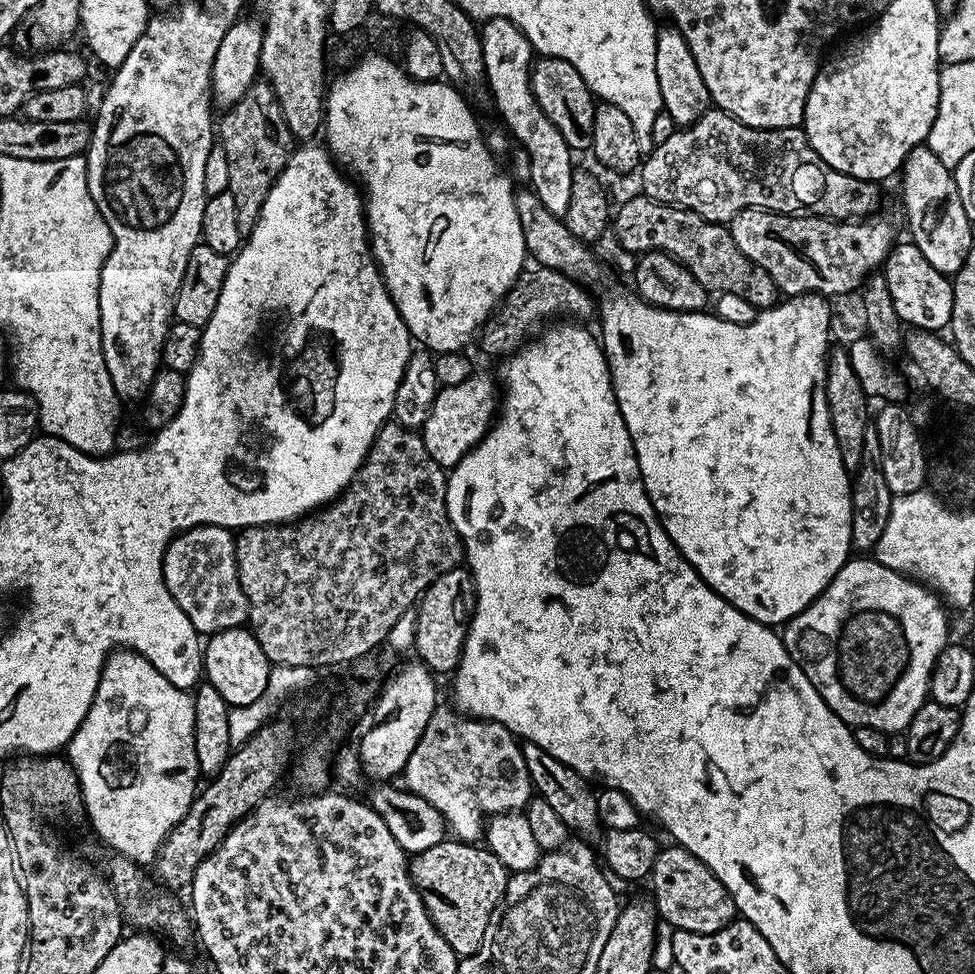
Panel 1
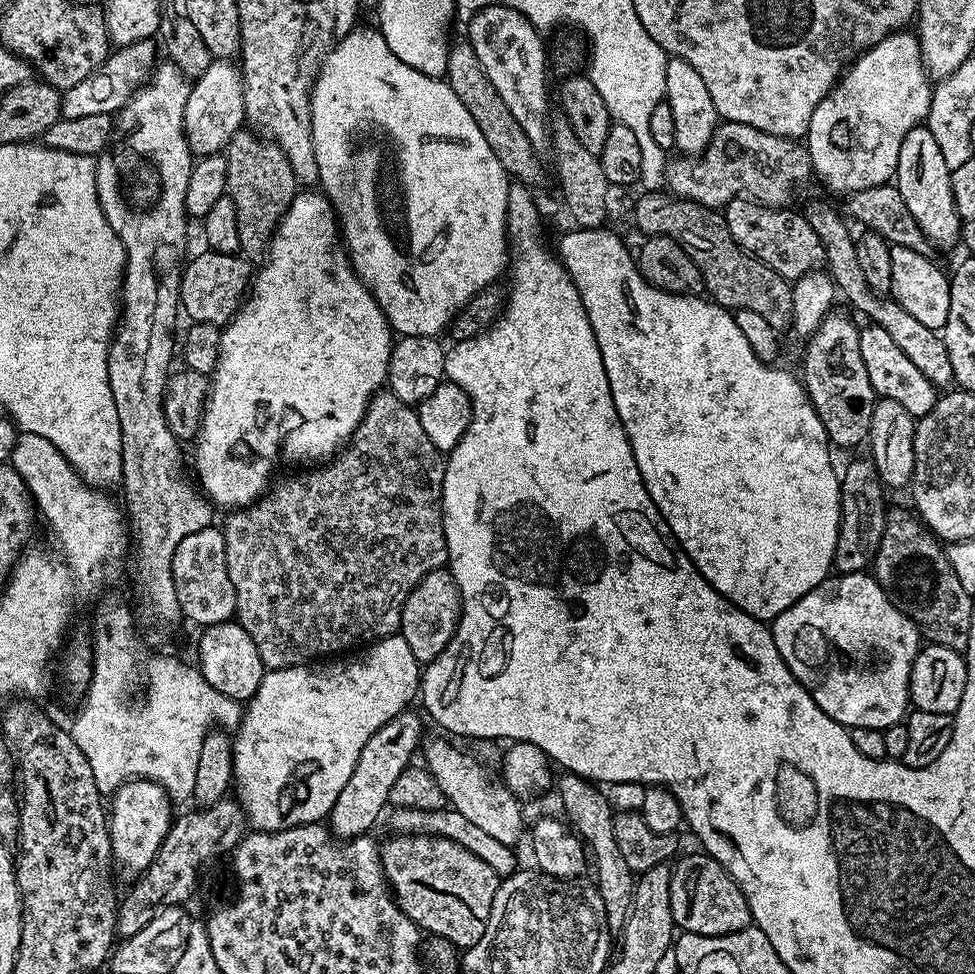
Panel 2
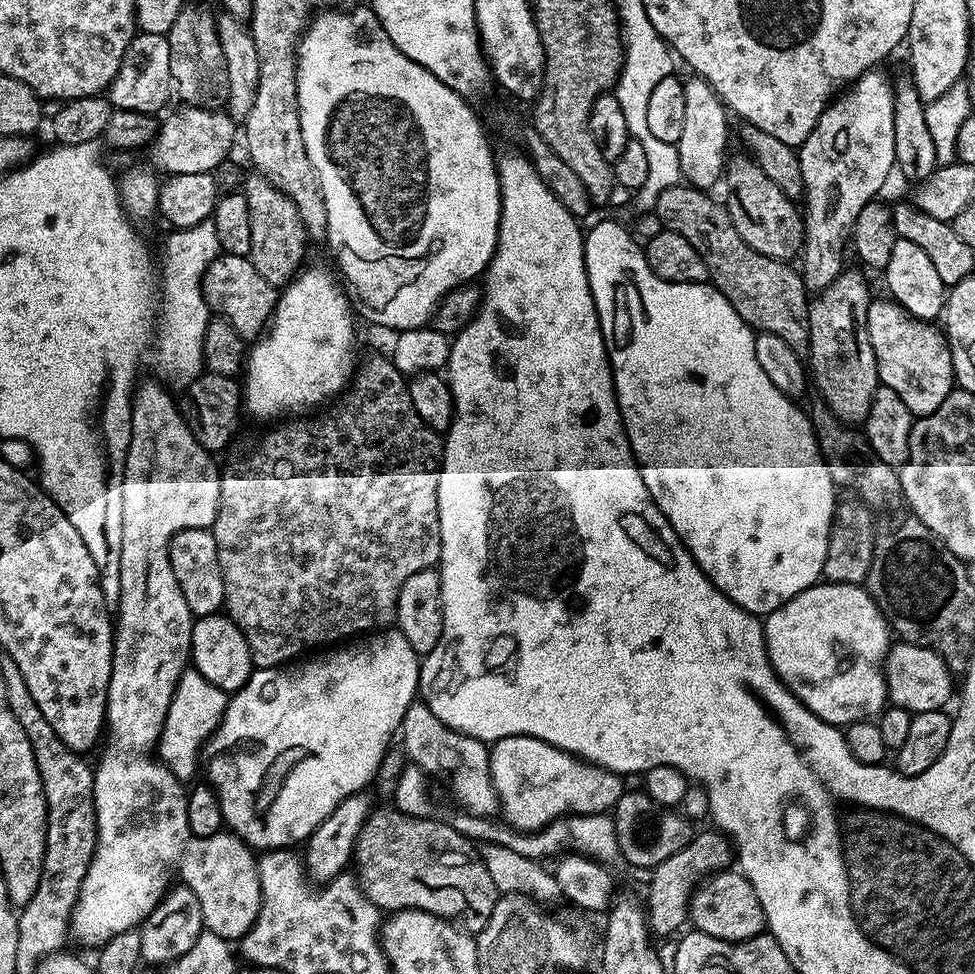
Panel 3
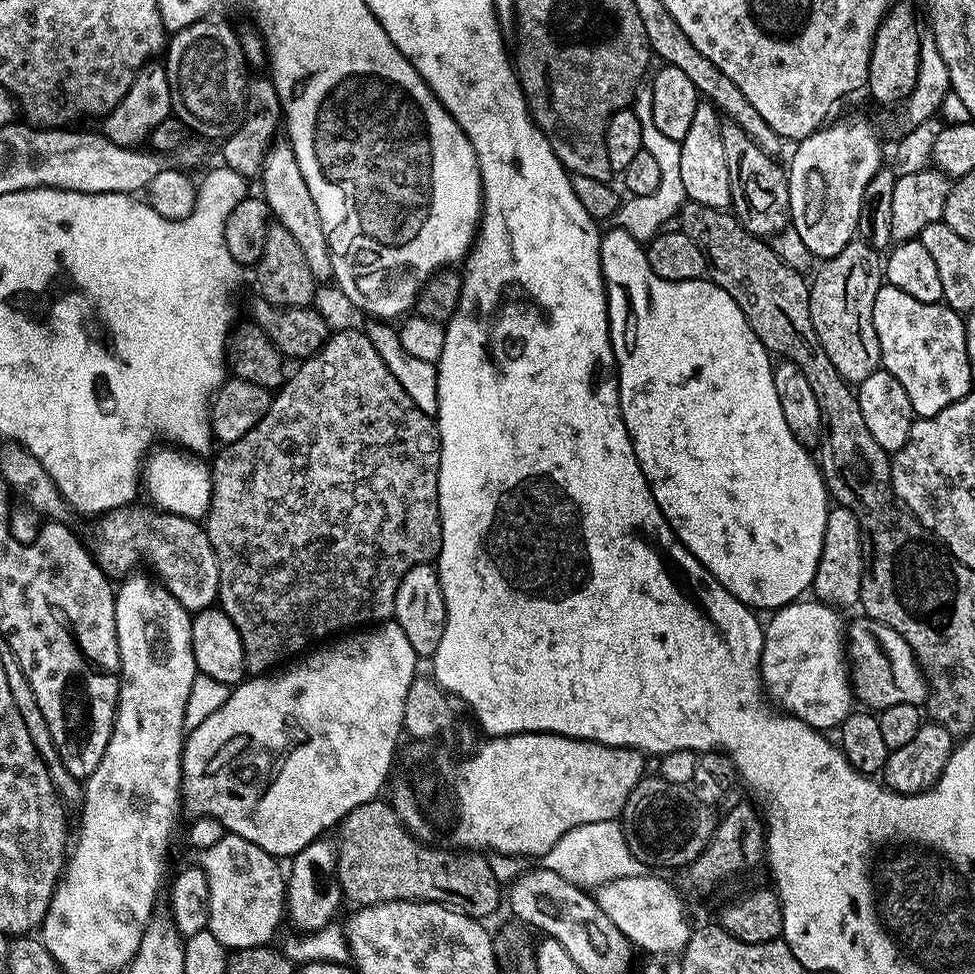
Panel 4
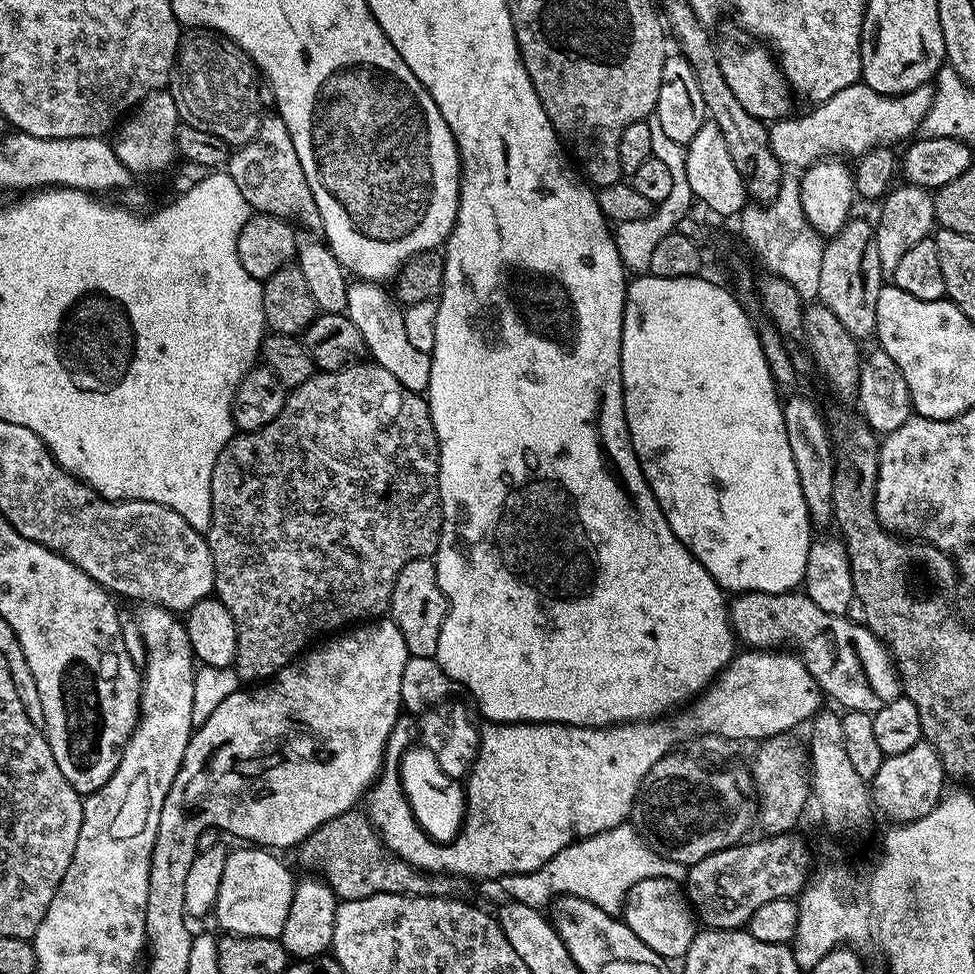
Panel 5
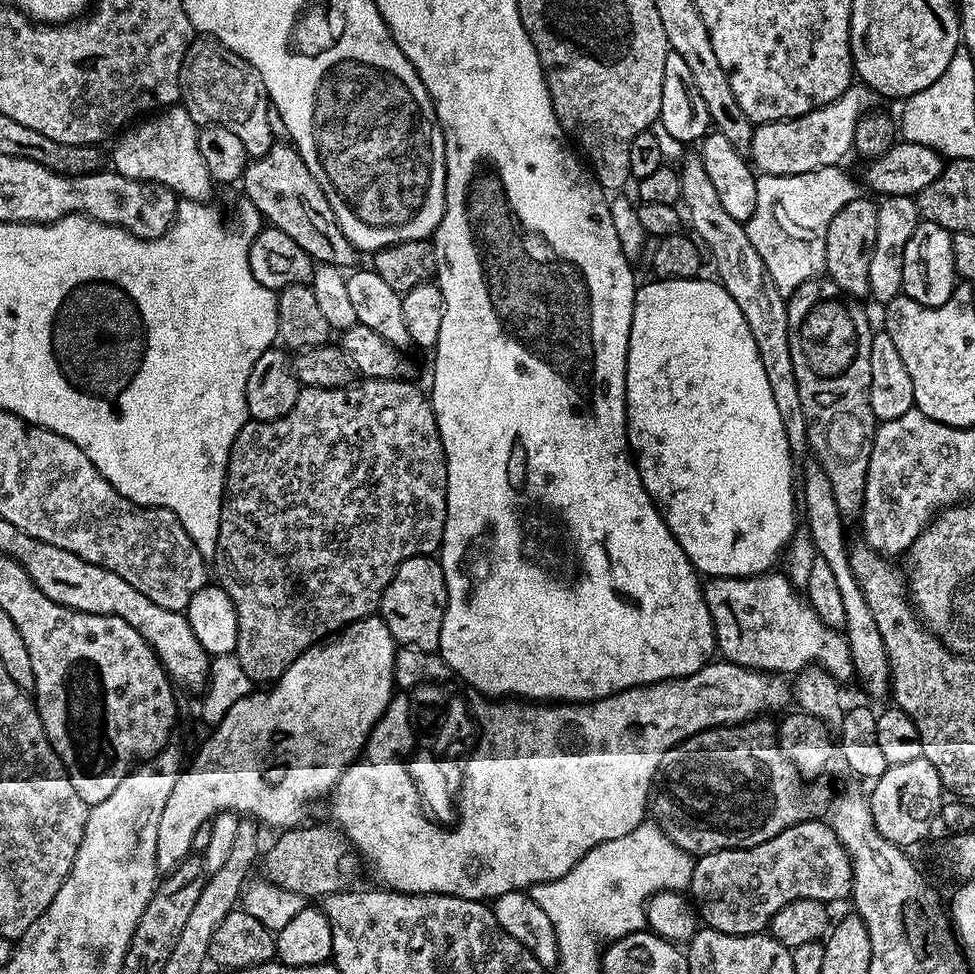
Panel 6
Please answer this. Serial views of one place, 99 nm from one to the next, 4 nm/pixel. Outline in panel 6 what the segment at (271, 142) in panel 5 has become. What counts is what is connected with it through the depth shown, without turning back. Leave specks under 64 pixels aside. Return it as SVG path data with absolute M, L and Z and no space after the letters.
M273 143L264 156L255 157L244 172L243 184L247 203L255 206L271 227L290 234L313 261L332 264L341 270L355 265L352 263L358 257L358 249L342 234L342 226L338 226L330 202L326 202L326 194L322 194L322 186L318 186L314 174L310 174L306 162L291 143Z

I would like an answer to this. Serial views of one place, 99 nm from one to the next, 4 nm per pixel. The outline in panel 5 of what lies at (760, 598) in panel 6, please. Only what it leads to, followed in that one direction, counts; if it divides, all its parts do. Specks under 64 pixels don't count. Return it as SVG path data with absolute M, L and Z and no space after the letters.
M793 590L782 594L766 594L765 592L741 592L731 601L730 615L732 631L737 641L752 650L776 650L781 646L797 644L799 655L807 664L810 674L816 679L823 695L841 704L841 709L849 712L877 712L886 706L886 702L894 702L894 698L902 695L900 673L896 670L896 662L892 653L882 640L877 638L868 625L863 622L848 620L847 615L826 614L826 610L814 606L814 602L803 591Z

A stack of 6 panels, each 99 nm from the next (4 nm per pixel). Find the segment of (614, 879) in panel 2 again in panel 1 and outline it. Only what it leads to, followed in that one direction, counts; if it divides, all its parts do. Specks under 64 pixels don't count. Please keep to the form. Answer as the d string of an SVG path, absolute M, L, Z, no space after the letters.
M525 743L523 750L526 770L532 779L535 795L545 799L567 828L579 839L585 842L599 841L602 836L602 825L598 814L597 793L590 781L582 774L575 772L570 766L558 762L558 758L546 754L546 750L542 750L542 746Z

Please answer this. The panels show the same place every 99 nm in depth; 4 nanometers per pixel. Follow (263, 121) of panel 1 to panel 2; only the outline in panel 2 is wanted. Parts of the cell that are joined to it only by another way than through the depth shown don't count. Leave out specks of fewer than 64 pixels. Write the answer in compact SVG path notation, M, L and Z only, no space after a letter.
M241 130L234 134L226 149L228 169L226 184L228 197L238 210L238 234L240 252L249 261L263 261L272 243L272 235L292 199L298 191L298 181L286 154L267 138L261 138L255 131Z

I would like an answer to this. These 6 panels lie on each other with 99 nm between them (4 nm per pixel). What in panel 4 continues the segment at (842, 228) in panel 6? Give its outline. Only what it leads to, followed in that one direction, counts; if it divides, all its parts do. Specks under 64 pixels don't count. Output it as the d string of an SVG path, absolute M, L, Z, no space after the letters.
M854 238L838 254L819 265L820 273L810 284L810 318L818 338L822 342L822 350L826 350L826 358L834 364L834 370L849 385L859 386L863 380L870 378L880 367L880 343L874 330L874 298L882 283L882 256L877 249L871 248L862 239Z

